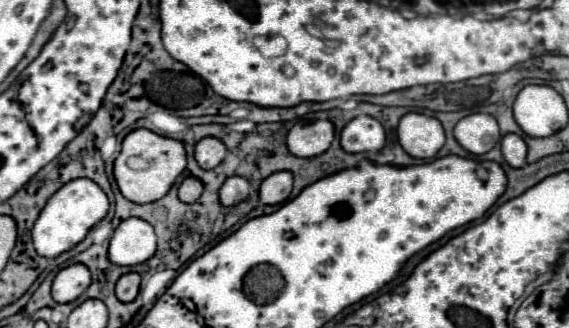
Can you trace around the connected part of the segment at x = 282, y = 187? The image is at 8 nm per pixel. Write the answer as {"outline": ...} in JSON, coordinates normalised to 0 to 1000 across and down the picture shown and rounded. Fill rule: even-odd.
{"outline":[[[504,521],[480,527],[459,558],[459,576],[455,576],[459,613],[466,625],[497,619],[497,613],[504,613],[511,570],[515,570],[515,527],[504,527]]]}

